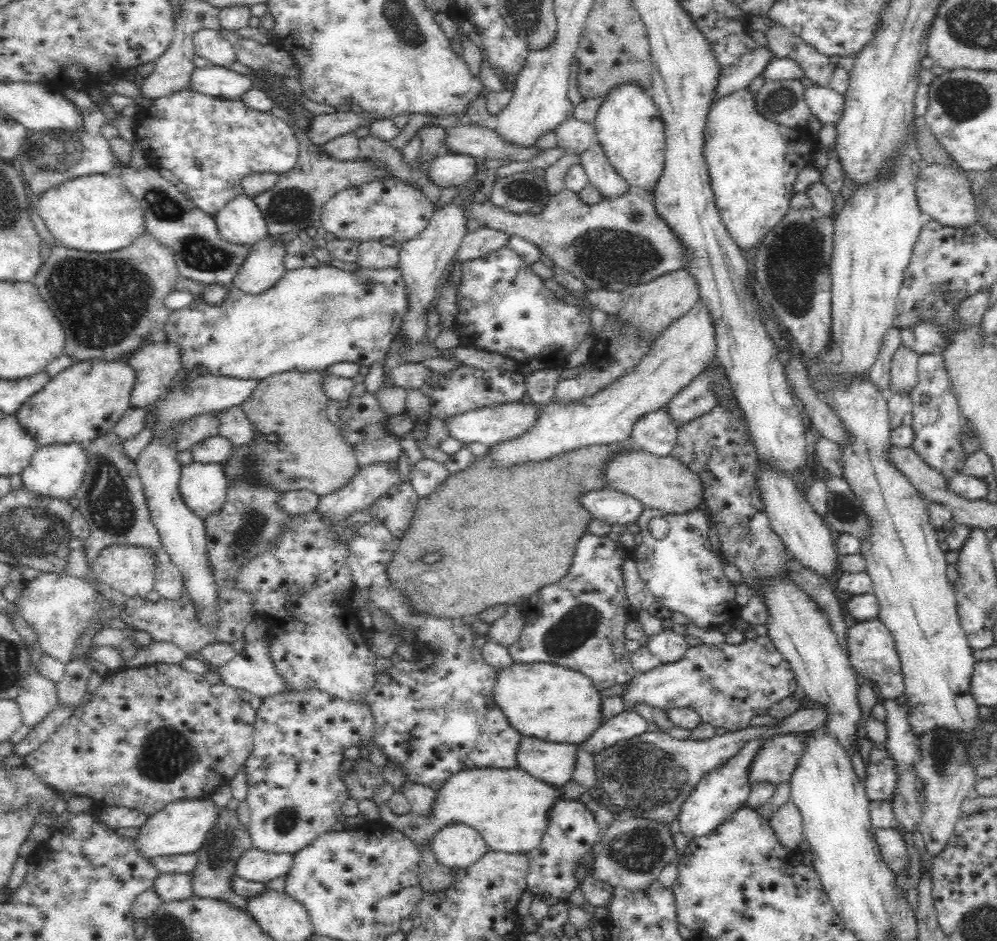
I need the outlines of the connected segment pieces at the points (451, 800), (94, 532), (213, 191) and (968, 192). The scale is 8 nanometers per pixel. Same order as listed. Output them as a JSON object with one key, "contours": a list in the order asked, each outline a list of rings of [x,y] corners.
{"contours":[[[[474,768],[465,769],[464,771],[452,774],[443,788],[440,788],[436,792],[435,806],[433,807],[434,816],[429,816],[430,820],[422,820],[422,818],[404,818],[408,822],[394,822],[394,814],[386,803],[379,806],[380,821],[387,823],[388,826],[395,828],[396,830],[410,830],[410,826],[416,826],[414,832],[406,832],[406,836],[416,836],[414,844],[421,849],[424,846],[424,842],[428,840],[428,836],[436,834],[441,828],[451,824],[466,824],[478,831],[490,851],[500,851],[510,853],[524,853],[527,854],[534,850],[540,840],[542,840],[542,834],[546,832],[546,826],[548,826],[548,810],[555,804],[557,799],[562,799],[563,795],[560,792],[561,788],[555,788],[549,786],[541,780],[532,777],[531,774],[518,768],[512,768],[512,770],[499,770],[498,768]]],[[[112,431],[82,443],[82,449],[86,455],[86,470],[74,497],[79,500],[79,511],[90,525],[90,536],[83,544],[88,564],[94,562],[102,548],[111,544],[152,549],[156,561],[154,595],[166,600],[178,600],[183,595],[183,580],[180,571],[165,551],[158,529],[152,521],[135,460],[126,456],[120,438]]],[[[188,88],[179,90],[168,96],[157,98],[153,105],[140,108],[133,119],[133,129],[135,138],[140,140],[140,144],[142,144],[144,156],[150,159],[157,168],[166,168],[166,170],[170,170],[174,176],[178,176],[178,178],[186,184],[189,196],[195,202],[196,207],[211,215],[214,215],[221,208],[224,208],[224,205],[228,204],[228,201],[232,200],[235,196],[245,194],[243,186],[241,185],[241,180],[244,176],[248,176],[248,174],[252,172],[273,172],[276,174],[288,172],[294,168],[299,159],[299,142],[297,136],[294,134],[294,131],[292,131],[292,128],[280,118],[275,117],[271,113],[268,114],[268,112],[254,110],[248,105],[245,105],[241,100],[228,100],[217,96],[208,96]]],[[[932,163],[920,172],[916,182],[917,203],[921,211],[944,226],[964,228],[977,222],[975,198],[965,171],[956,166]]]]}

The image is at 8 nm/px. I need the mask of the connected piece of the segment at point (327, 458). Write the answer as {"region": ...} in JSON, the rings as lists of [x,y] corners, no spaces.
{"region":[[[286,371],[268,376],[258,383],[254,393],[239,404],[252,423],[254,440],[244,446],[232,444],[232,454],[224,462],[220,462],[228,482],[246,481],[252,485],[268,485],[278,492],[309,490],[320,496],[336,492],[344,484],[348,484],[349,479],[356,474],[359,464],[352,446],[326,416],[329,400],[323,390],[323,378],[319,371]]]}

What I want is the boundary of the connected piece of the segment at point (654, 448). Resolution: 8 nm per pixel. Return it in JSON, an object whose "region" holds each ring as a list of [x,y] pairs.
{"region":[[[664,407],[640,417],[624,443],[624,448],[644,451],[656,456],[668,456],[676,444],[678,429]]]}

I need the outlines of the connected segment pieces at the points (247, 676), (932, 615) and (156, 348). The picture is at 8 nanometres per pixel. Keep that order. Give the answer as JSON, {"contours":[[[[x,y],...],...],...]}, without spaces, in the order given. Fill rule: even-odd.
{"contours":[[[[266,638],[244,645],[240,654],[215,668],[220,684],[246,690],[262,699],[282,692],[284,679],[274,669]]],[[[868,375],[864,376],[864,378],[854,380],[848,388],[834,388],[834,390],[830,390],[825,396],[825,402],[828,403],[829,407],[832,407],[832,410],[836,411],[840,420],[843,420],[843,425],[848,429],[849,436],[853,438],[853,441],[849,445],[842,448],[841,463],[844,469],[843,478],[848,481],[852,492],[860,498],[863,510],[865,510],[868,519],[870,519],[869,535],[866,540],[861,541],[861,553],[867,562],[865,571],[871,576],[873,593],[877,596],[877,601],[880,605],[879,619],[892,633],[899,654],[907,698],[904,704],[907,706],[910,727],[912,727],[912,731],[916,733],[917,737],[920,737],[921,733],[926,733],[927,731],[946,729],[946,731],[952,731],[952,733],[960,733],[958,737],[962,735],[964,739],[968,739],[971,733],[979,728],[979,721],[981,720],[980,714],[978,714],[978,704],[976,704],[974,697],[970,694],[970,676],[972,676],[972,668],[974,668],[975,660],[972,657],[971,646],[967,641],[966,633],[958,620],[953,584],[950,583],[946,575],[946,566],[948,566],[949,562],[945,559],[945,552],[940,549],[938,535],[936,535],[937,528],[929,522],[928,513],[926,513],[926,507],[924,507],[924,498],[920,495],[920,491],[886,457],[886,450],[892,445],[890,444],[890,430],[892,428],[890,428],[890,423],[888,422],[888,401],[886,400],[887,397],[883,396],[882,392],[877,392]]],[[[168,341],[147,342],[128,356],[126,363],[136,374],[128,406],[141,409],[164,395],[181,369],[178,345]]]]}

